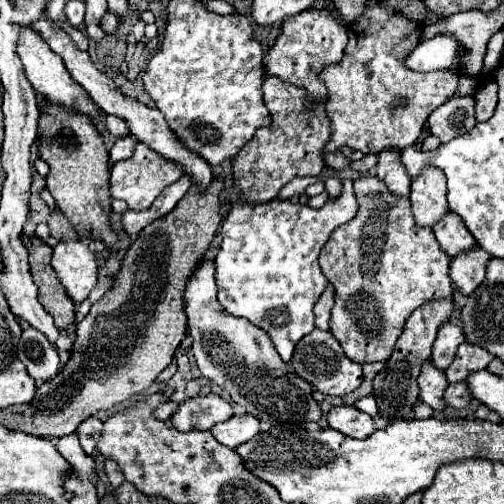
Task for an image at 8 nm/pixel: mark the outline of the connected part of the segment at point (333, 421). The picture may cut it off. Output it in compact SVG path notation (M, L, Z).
M339 405L339 407L333 407L329 413L327 413L327 421L329 421L329 427L335 429L335 431L341 431L343 435L347 437L369 437L375 427L373 427L373 419L355 409L355 407L347 407L347 405Z

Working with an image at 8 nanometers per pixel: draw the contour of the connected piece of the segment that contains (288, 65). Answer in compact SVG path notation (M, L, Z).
M309 9L299 15L287 17L281 25L281 33L275 39L275 45L263 57L263 75L277 77L289 85L305 89L307 105L315 105L329 99L325 83L319 79L319 73L327 65L341 63L347 45L347 27L329 11L329 9Z

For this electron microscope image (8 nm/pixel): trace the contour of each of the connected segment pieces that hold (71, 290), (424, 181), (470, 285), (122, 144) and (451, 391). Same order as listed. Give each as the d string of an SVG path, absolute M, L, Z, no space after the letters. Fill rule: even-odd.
M75 239L59 241L53 247L53 269L75 305L85 301L97 285L97 263L89 247Z
M427 167L413 183L411 183L411 209L415 223L421 227L433 227L445 213L447 207L447 187L445 175L437 167Z
M475 247L467 253L457 255L451 265L449 265L449 277L453 281L453 287L469 297L485 279L485 265L489 261L489 253L485 253L483 249Z
M127 135L127 137L121 137L115 141L115 145L109 149L109 161L111 163L117 163L121 159L129 159L133 155L133 145L137 143L135 137Z
M465 381L449 385L447 391L445 391L445 401L447 401L447 405L451 405L451 407L455 407L455 409L463 409L463 407L471 405L473 397L471 397L469 385L467 385Z

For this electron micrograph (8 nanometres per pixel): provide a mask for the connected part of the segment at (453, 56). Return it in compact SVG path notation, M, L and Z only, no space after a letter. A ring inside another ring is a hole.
M439 35L427 41L421 41L413 53L409 53L409 57L405 59L405 67L413 69L413 71L433 71L433 67L447 67L447 69L455 69L457 65L463 63L463 55L459 55L461 45L447 37L447 35Z

